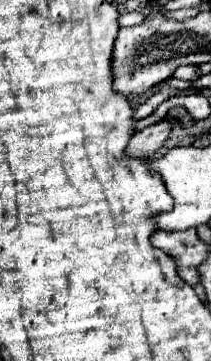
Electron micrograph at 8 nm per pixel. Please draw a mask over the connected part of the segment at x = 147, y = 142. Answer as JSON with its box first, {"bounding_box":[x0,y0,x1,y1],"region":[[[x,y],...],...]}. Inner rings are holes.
{"bounding_box":[126,121,172,159],"region":[[[162,121],[152,127],[146,127],[144,131],[136,133],[130,139],[130,143],[126,147],[126,155],[134,157],[134,159],[152,159],[154,153],[170,137],[170,131],[172,131],[172,121]]]}

